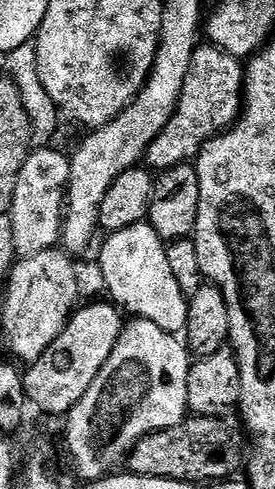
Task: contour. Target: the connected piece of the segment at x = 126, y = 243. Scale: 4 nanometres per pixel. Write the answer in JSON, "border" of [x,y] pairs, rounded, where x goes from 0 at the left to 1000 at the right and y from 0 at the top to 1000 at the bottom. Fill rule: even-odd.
{"border":[[[535,452],[407,474],[385,489],[396,491],[367,505],[367,571],[396,593],[393,609],[444,638],[473,636],[465,640],[473,646],[531,652],[578,665],[578,673],[604,677],[618,689],[669,679],[680,665],[687,616],[665,591],[651,591],[651,575],[636,575],[636,558],[622,558],[622,542],[607,534],[604,491],[585,489],[578,476],[564,476],[564,468]]]}

